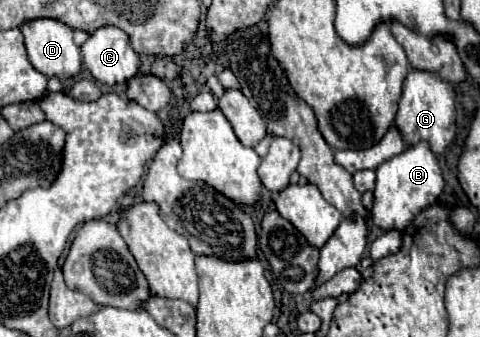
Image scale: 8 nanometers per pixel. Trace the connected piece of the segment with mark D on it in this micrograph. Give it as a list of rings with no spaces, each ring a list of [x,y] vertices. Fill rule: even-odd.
[[[35,19],[21,25],[21,31],[25,35],[25,49],[29,55],[29,61],[37,71],[41,71],[45,77],[55,77],[59,81],[69,79],[81,71],[81,51],[73,43],[73,29],[69,29],[65,23],[55,19]]]

